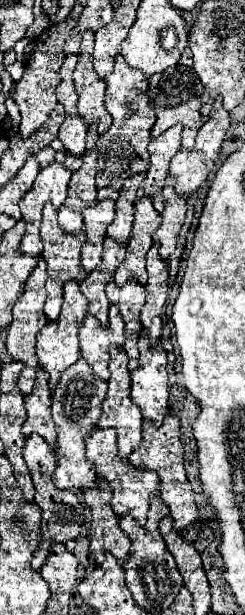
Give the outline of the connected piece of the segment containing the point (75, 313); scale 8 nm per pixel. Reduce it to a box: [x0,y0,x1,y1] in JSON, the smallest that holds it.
[36,282,88,392]

